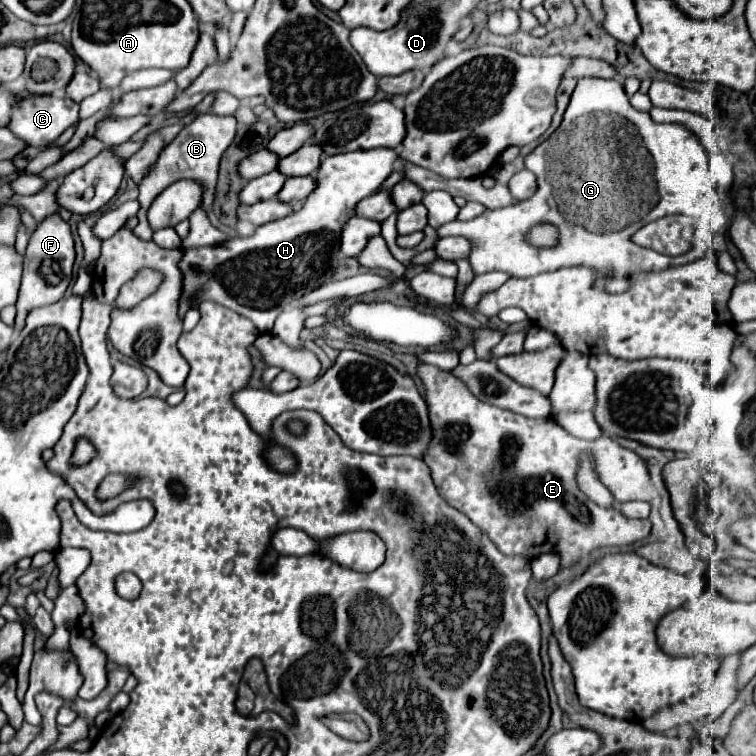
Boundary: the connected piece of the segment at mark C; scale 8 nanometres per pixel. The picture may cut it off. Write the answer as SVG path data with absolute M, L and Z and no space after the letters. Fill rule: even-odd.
M44 95L18 103L10 131L32 147L48 145L78 121L78 103L72 99Z

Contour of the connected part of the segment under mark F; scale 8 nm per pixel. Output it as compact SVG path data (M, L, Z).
M48 215L38 227L30 233L28 249L24 255L24 275L22 275L22 287L18 295L18 315L14 333L20 333L24 329L24 319L34 307L56 303L64 297L70 281L72 281L72 265L74 265L74 241L70 233L70 225L60 215Z

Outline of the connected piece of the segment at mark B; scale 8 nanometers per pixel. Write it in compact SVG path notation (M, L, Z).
M204 113L204 115L198 115L190 125L186 125L182 129L182 133L162 151L162 157L159 157L158 161L150 168L150 175L144 177L138 185L140 211L138 211L137 217L139 224L133 229L134 234L144 241L152 239L153 231L146 216L148 205L168 185L172 185L174 181L178 181L182 177L194 177L194 179L200 179L202 185L208 185L208 189L204 190L202 197L202 207L208 211L214 203L214 187L216 187L216 181L218 181L220 159L226 153L226 149L232 145L234 137L236 137L236 119L234 117L220 117L220 115L214 115L214 113Z

